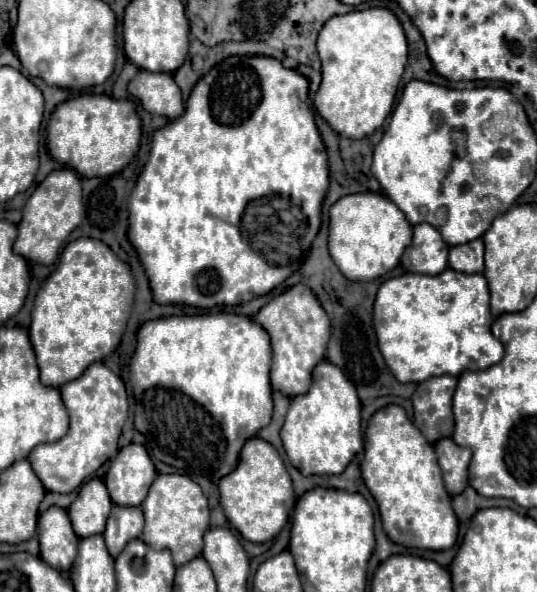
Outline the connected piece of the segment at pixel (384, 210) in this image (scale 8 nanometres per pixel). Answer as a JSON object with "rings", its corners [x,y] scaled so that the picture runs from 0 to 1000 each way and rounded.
{"rings":[[[665,326],[635,333],[613,356],[613,427],[631,458],[654,475],[695,475],[739,451],[750,424],[765,414],[769,383],[758,377],[750,356],[728,343],[713,326]]]}

